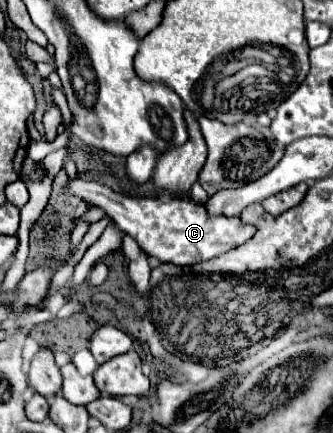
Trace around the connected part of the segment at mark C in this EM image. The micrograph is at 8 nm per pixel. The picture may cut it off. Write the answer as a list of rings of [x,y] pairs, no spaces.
[[[82,178],[70,180],[66,190],[74,196],[84,198],[94,206],[102,206],[106,214],[118,224],[118,228],[130,234],[146,254],[166,264],[190,266],[196,262],[204,262],[232,248],[238,248],[240,244],[244,244],[256,234],[256,226],[244,224],[240,216],[230,216],[230,218],[222,214],[210,216],[204,204],[196,204],[186,196],[176,196],[170,200],[126,198],[98,182],[84,182]]]

